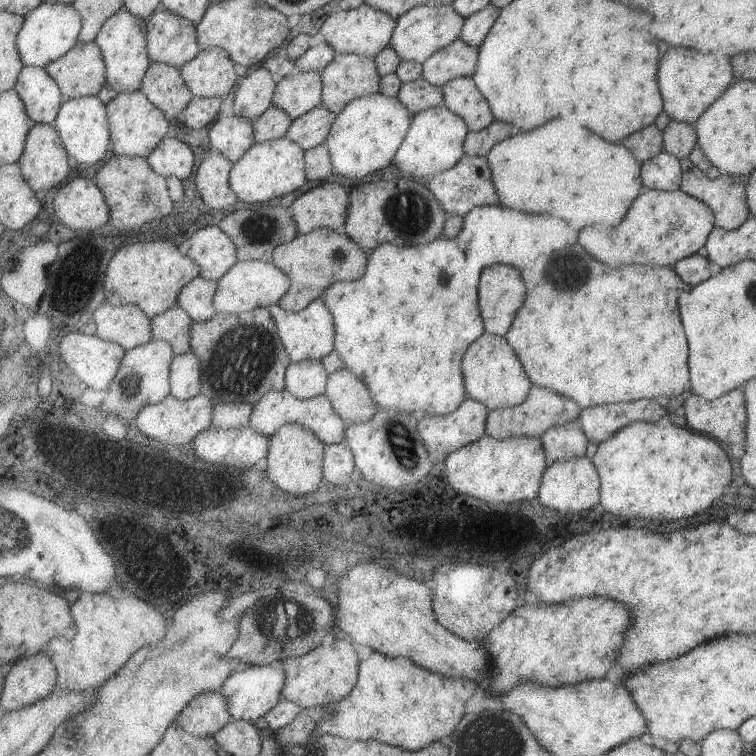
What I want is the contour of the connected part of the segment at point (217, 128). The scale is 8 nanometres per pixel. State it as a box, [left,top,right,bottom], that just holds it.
[210,115,256,163]

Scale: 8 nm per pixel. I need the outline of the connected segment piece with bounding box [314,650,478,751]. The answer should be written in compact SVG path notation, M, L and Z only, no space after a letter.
M373 650L361 664L357 687L349 697L337 702L334 714L316 724L315 738L336 735L353 741L378 741L417 751L434 741L449 739L476 686L475 681L445 677L420 668L412 659L386 656Z

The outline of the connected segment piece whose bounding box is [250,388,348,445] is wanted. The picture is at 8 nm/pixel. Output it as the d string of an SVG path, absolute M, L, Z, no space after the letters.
M289 389L279 392L273 390L267 392L264 398L258 404L254 405L254 412L250 421L250 426L258 432L264 433L267 437L273 437L280 428L286 424L300 424L313 430L317 434L317 438L326 445L338 445L346 441L347 422L343 420L333 406L332 400L325 394L301 400L293 396Z

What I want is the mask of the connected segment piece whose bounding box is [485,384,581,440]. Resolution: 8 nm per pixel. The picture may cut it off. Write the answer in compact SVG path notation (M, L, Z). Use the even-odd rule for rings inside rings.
M532 384L525 400L513 408L490 410L486 416L485 435L495 440L505 440L512 436L537 438L551 426L563 426L577 420L580 406L574 400L555 394L549 388Z

